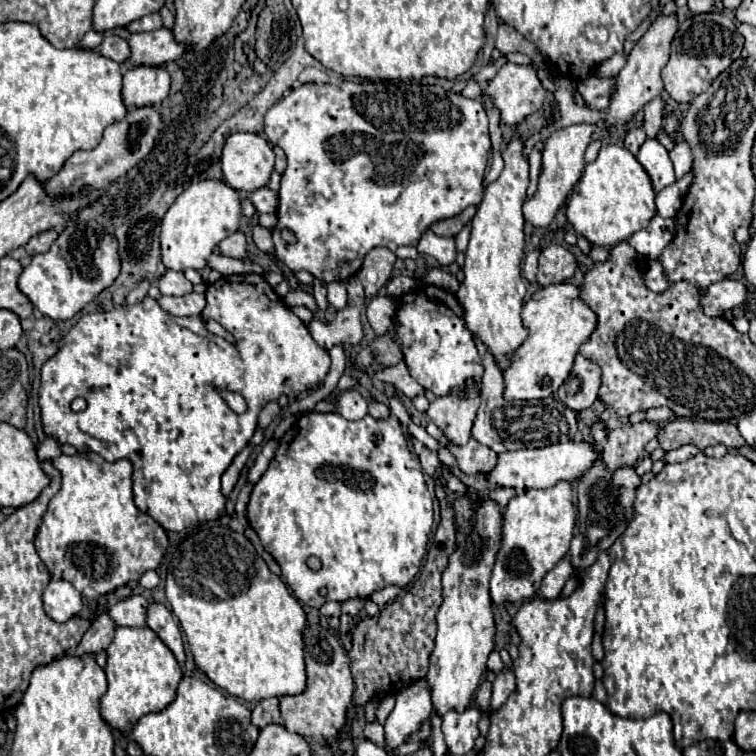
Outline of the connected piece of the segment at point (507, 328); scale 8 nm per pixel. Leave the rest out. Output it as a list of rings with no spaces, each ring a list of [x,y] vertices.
[[[514,137],[514,139],[508,141],[508,145],[502,151],[504,169],[502,169],[500,177],[486,187],[484,199],[478,205],[478,213],[472,219],[472,235],[470,235],[470,243],[468,243],[468,249],[466,249],[466,263],[462,267],[466,277],[456,291],[458,303],[464,309],[464,319],[466,319],[468,329],[472,333],[476,333],[490,347],[490,351],[494,353],[500,369],[506,369],[510,351],[520,347],[522,341],[526,339],[526,329],[522,327],[522,319],[520,319],[520,311],[522,311],[524,295],[526,295],[526,283],[522,281],[522,267],[520,267],[520,263],[524,259],[522,205],[526,201],[526,189],[528,189],[528,183],[530,183],[530,179],[528,179],[528,159],[524,155],[524,143],[526,141],[522,137]]]

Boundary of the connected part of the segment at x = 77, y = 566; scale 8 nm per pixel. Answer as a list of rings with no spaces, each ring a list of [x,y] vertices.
[[[76,453],[72,457],[60,455],[52,461],[52,465],[62,475],[62,489],[52,497],[48,511],[42,517],[36,533],[36,549],[54,581],[66,579],[86,599],[98,599],[130,581],[138,581],[146,571],[160,565],[162,555],[168,547],[168,537],[166,531],[158,523],[154,523],[154,519],[150,519],[150,515],[136,509],[132,501],[130,479],[132,463],[128,459],[108,463],[96,453]]]

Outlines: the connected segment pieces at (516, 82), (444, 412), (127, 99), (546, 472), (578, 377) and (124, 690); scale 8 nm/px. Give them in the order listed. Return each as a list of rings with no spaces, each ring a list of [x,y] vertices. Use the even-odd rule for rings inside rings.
[[[506,63],[496,77],[486,85],[486,89],[480,95],[480,101],[484,105],[484,109],[498,109],[500,111],[500,123],[510,125],[510,123],[520,123],[524,121],[528,115],[532,115],[534,111],[538,111],[542,107],[546,89],[542,87],[542,83],[538,81],[536,73],[532,67],[528,65],[514,65],[514,63]]]
[[[474,383],[454,387],[448,395],[436,397],[426,415],[436,423],[454,445],[466,445],[480,405],[480,389]]]
[[[128,67],[124,71],[122,99],[128,109],[160,105],[170,89],[166,67]]]
[[[570,441],[570,443],[556,443],[542,449],[520,449],[520,451],[506,451],[498,455],[496,467],[486,475],[492,485],[498,487],[512,487],[516,491],[522,489],[548,489],[560,481],[574,481],[582,477],[582,473],[594,463],[598,451],[594,445],[584,441]]]
[[[578,353],[568,381],[562,383],[562,387],[558,389],[558,399],[574,411],[592,407],[592,403],[598,399],[600,377],[602,377],[600,365]]]
[[[118,627],[106,653],[108,659],[104,671],[108,691],[100,699],[100,713],[110,727],[128,735],[132,731],[130,725],[134,725],[142,715],[162,711],[174,701],[182,671],[172,651],[150,627]]]

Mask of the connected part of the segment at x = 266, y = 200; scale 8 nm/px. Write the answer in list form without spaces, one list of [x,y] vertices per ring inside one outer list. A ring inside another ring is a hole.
[[[260,187],[258,191],[250,193],[250,199],[258,213],[274,213],[274,207],[278,205],[278,195],[270,187]]]

